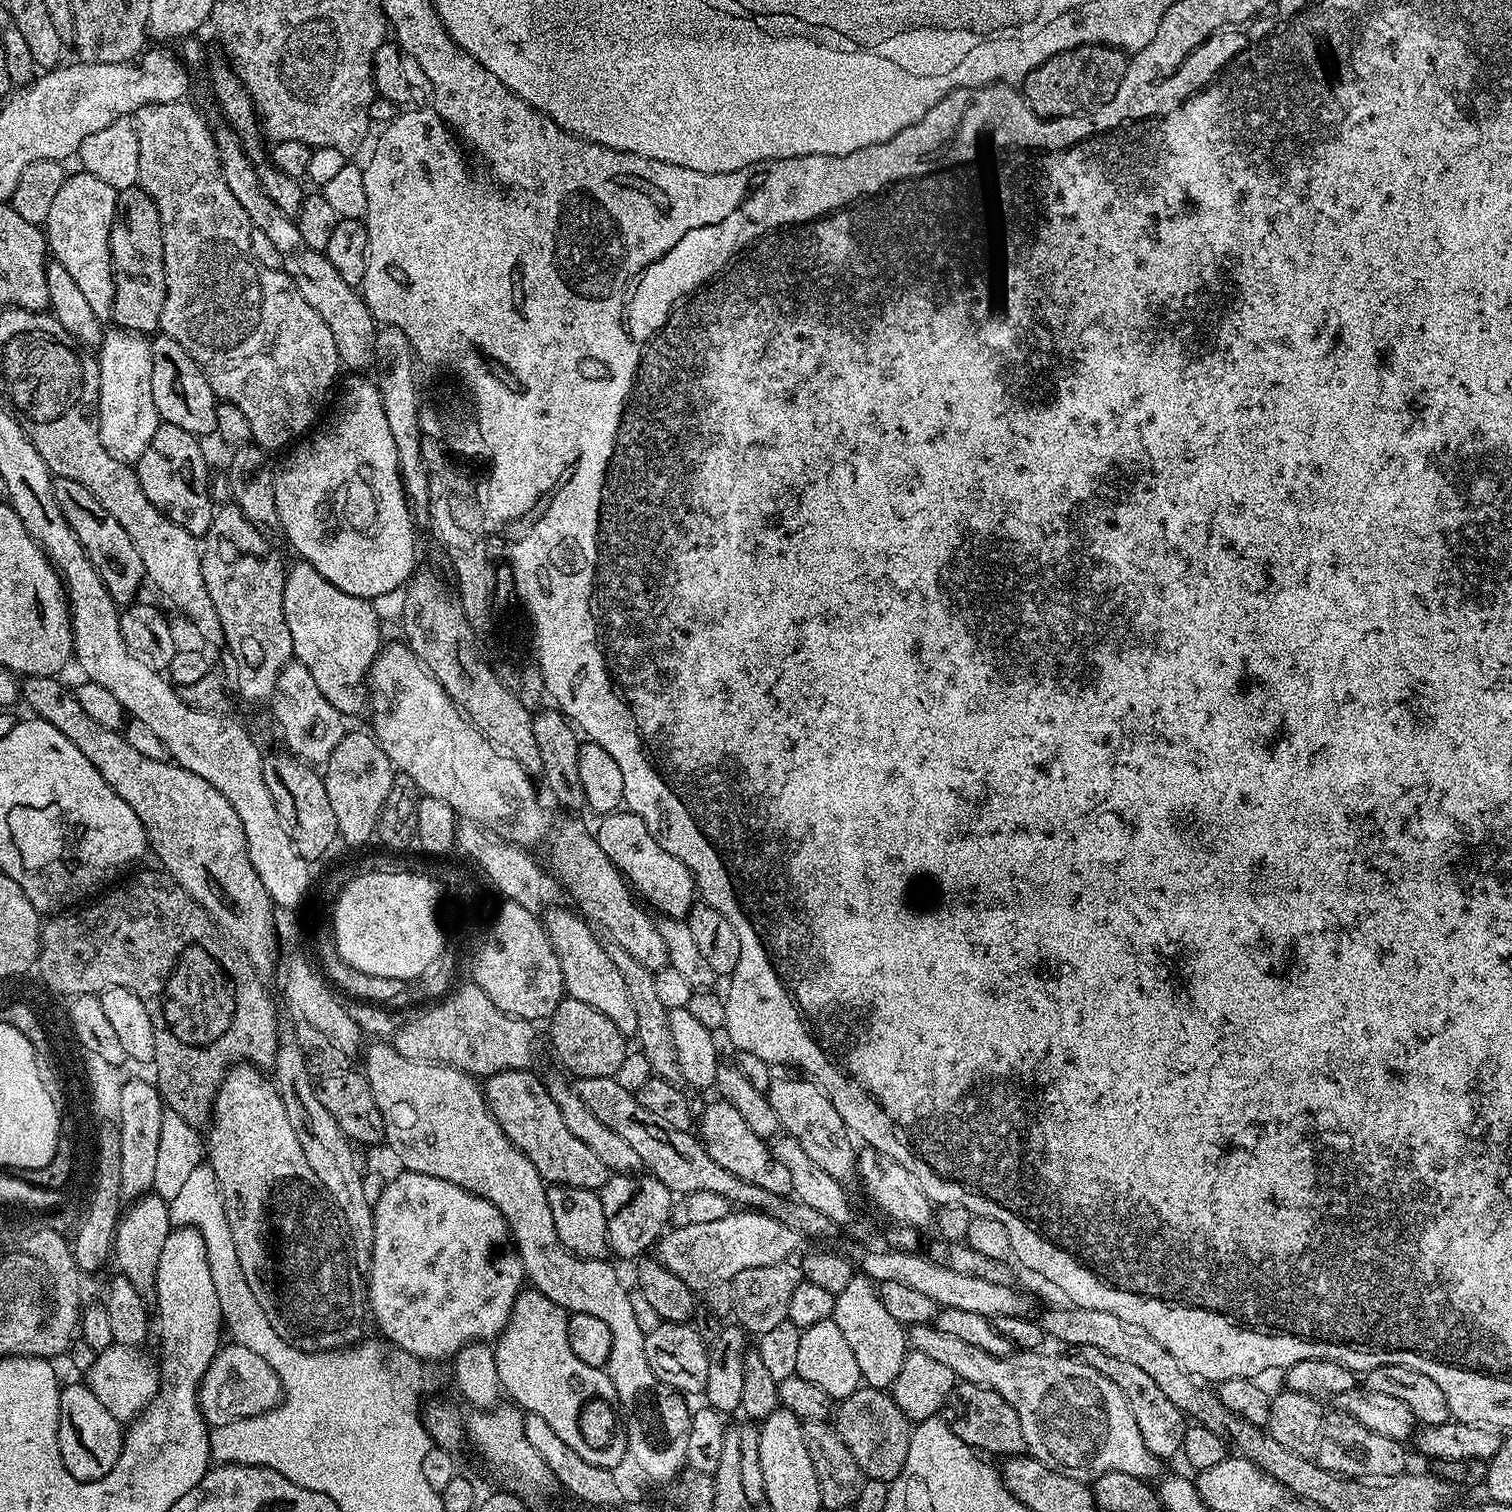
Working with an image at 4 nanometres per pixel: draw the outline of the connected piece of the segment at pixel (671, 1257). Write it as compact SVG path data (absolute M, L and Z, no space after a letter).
M732 1210L726 1218L718 1218L718 1222L702 1222L698 1226L669 1227L658 1241L658 1259L686 1286L694 1290L707 1290L715 1284L727 1284L742 1270L753 1269L756 1266L774 1266L775 1263L786 1263L801 1255L800 1247L806 1243L806 1237L798 1230L790 1230L778 1218L770 1218L765 1212L755 1210Z

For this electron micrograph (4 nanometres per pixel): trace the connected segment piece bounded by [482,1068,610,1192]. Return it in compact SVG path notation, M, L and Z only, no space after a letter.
M519 1068L502 1070L487 1077L482 1087L488 1109L498 1126L502 1126L508 1141L534 1162L534 1170L538 1170L549 1185L565 1184L596 1192L608 1181L610 1173L606 1162L601 1162L590 1146L570 1134L566 1122L562 1122L562 1114L558 1114L558 1106L554 1106L554 1098L550 1098L545 1081L539 1080L534 1073Z

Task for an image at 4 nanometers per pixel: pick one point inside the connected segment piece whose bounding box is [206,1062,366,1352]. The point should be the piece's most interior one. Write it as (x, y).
(292, 1245)

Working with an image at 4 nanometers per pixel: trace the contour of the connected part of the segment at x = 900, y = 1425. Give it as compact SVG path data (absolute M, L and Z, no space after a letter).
M861 1386L839 1401L834 1412L834 1427L854 1454L867 1479L892 1483L901 1476L909 1453L911 1423L885 1389Z

